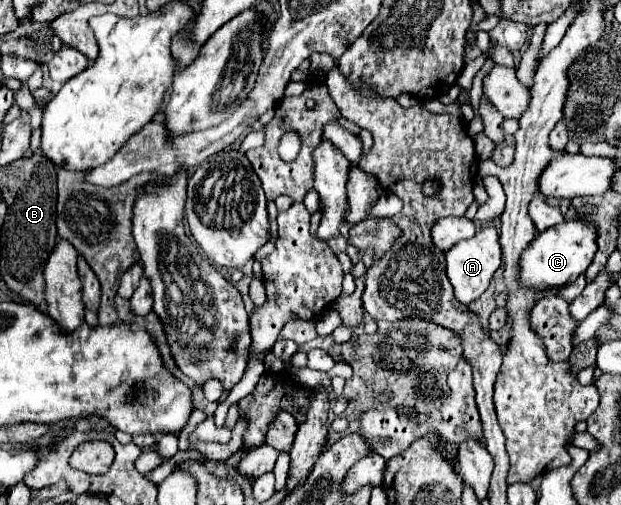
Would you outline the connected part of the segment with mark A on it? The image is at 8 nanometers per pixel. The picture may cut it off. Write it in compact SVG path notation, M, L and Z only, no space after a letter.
M491 225L475 233L471 239L459 241L455 247L447 251L447 277L455 289L455 297L469 305L477 297L483 295L483 291L489 287L489 281L493 279L493 273L501 265L501 245L499 245L499 231Z

